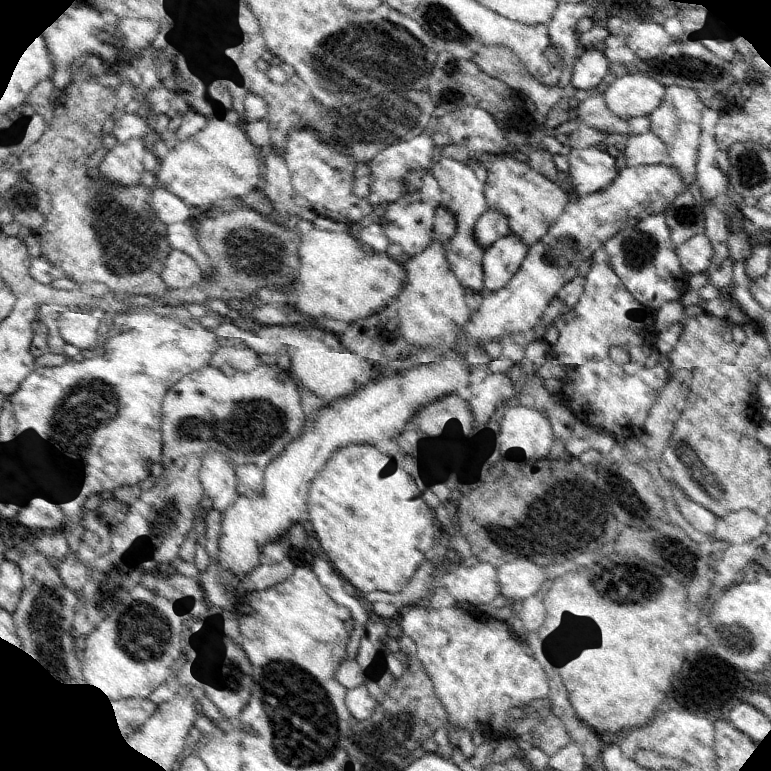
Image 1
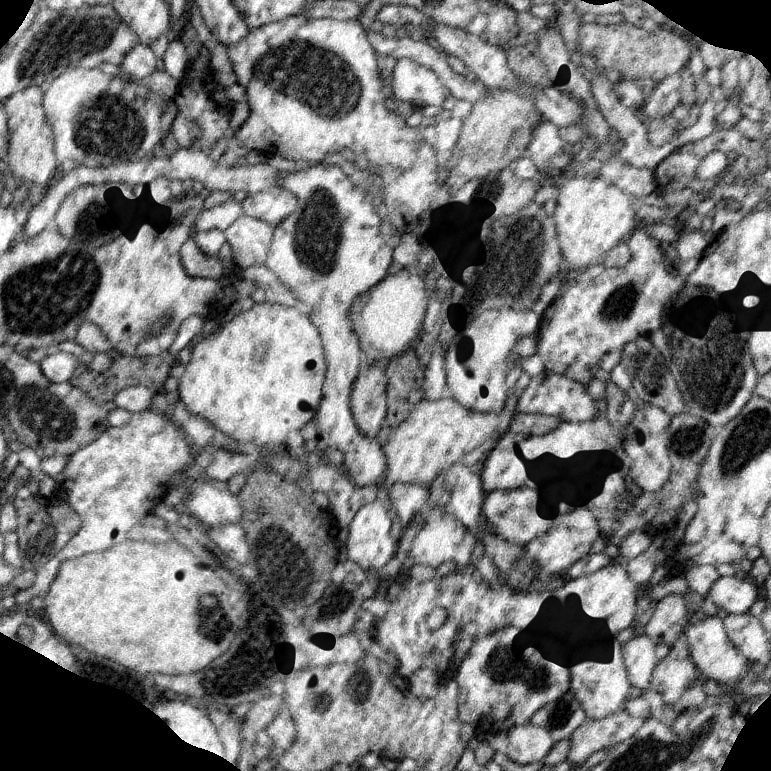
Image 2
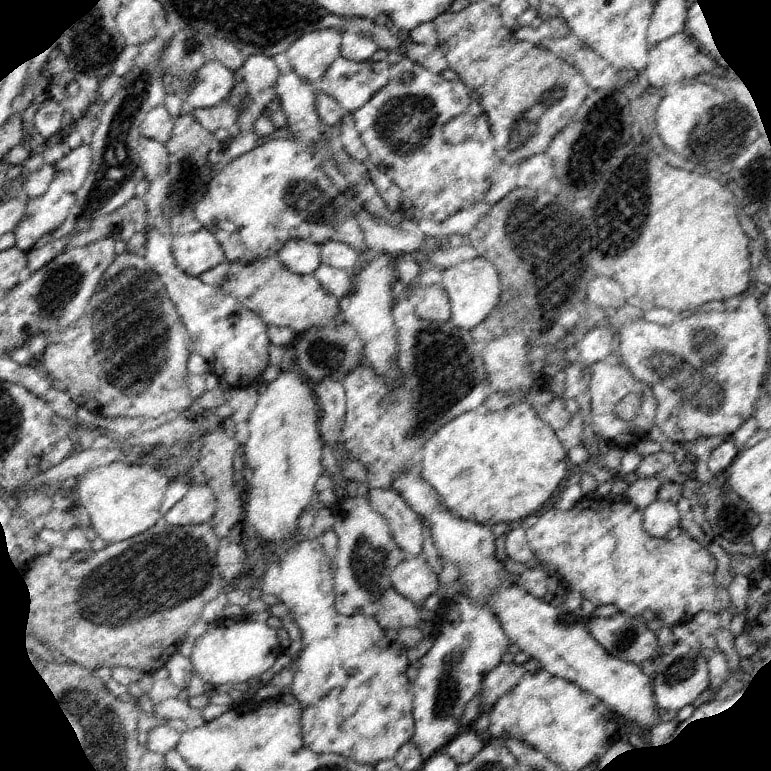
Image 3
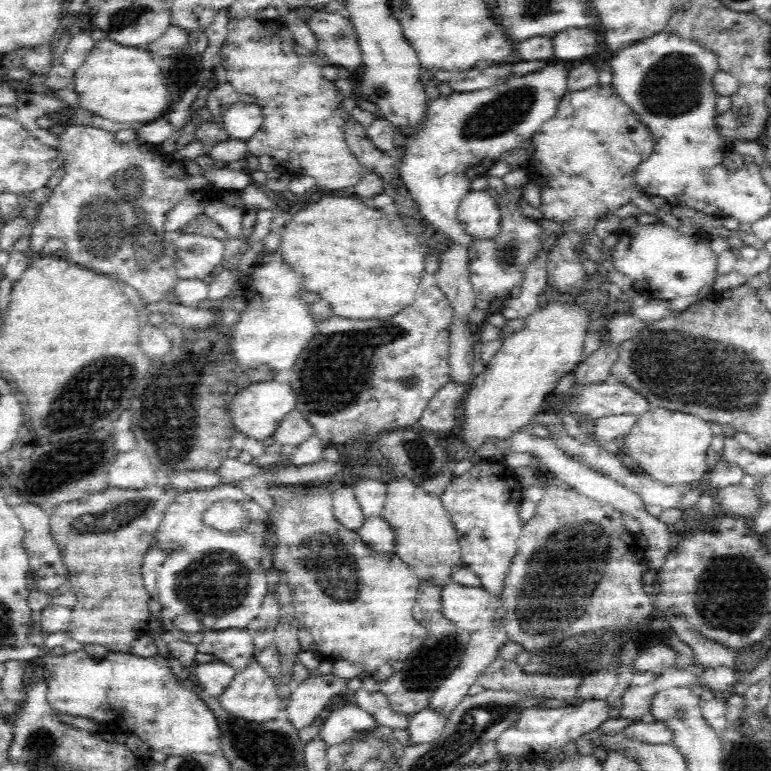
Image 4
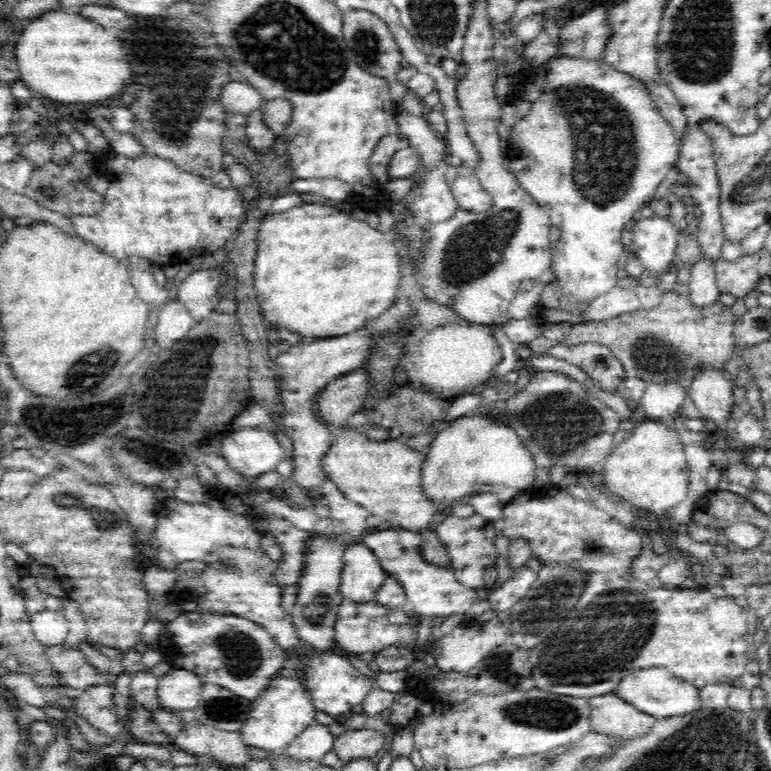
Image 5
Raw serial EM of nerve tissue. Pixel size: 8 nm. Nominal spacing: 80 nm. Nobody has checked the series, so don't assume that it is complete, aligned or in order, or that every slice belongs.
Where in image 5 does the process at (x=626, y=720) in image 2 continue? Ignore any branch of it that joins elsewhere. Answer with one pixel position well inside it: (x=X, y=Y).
(x=228, y=747)

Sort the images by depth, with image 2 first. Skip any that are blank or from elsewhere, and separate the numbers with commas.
2, 5, 1, 3, 4

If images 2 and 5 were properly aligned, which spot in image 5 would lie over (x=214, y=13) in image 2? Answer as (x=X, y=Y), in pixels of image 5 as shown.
(x=595, y=29)

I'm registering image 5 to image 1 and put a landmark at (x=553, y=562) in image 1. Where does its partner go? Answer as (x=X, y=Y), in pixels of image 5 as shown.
(x=159, y=352)

